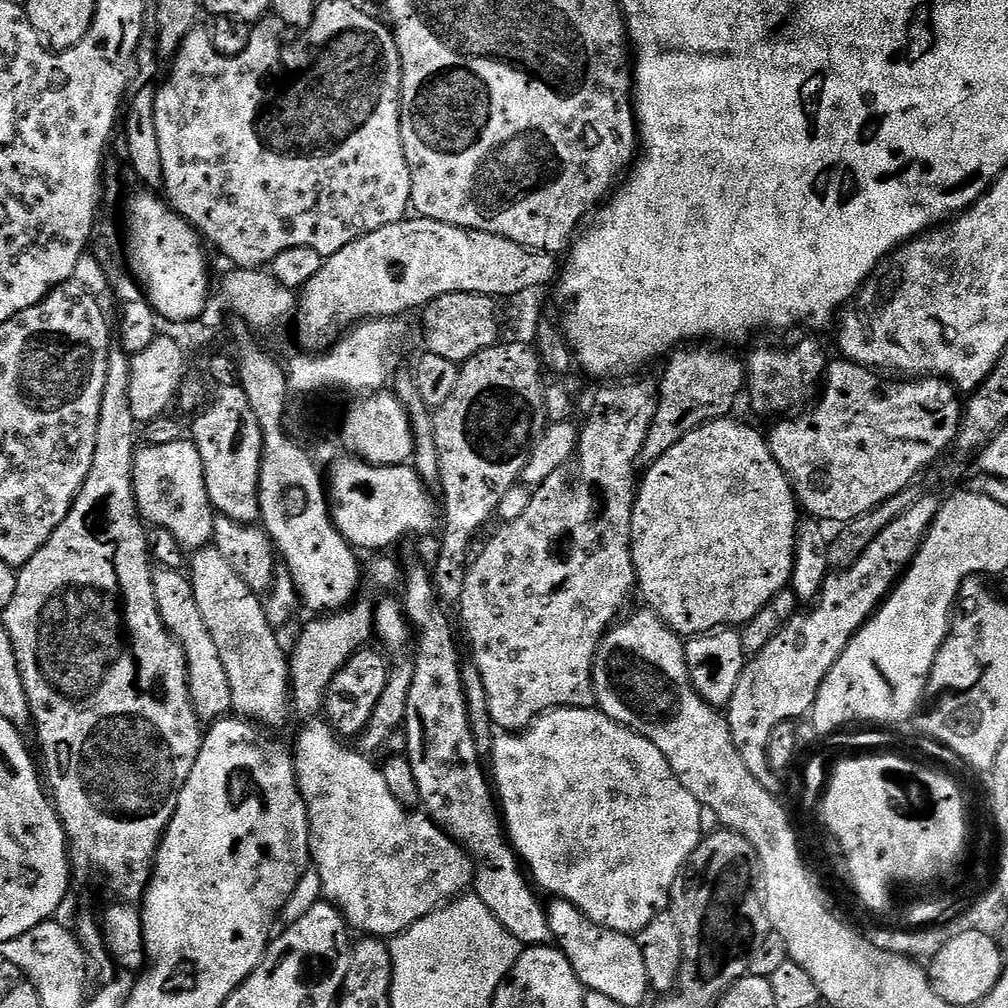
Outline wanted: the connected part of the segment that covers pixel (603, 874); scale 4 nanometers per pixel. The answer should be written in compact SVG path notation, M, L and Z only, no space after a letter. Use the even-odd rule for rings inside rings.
M551 708L524 731L497 735L492 741L490 755L490 784L498 801L498 812L502 817L507 843L522 861L531 883L541 893L549 892L549 897L570 902L598 926L629 934L639 934L658 913L669 907L674 882L682 875L685 864L701 842L705 831L705 813L698 798L694 798L694 794L690 794L690 790L686 790L686 786L676 780L675 774L670 770L670 762L662 758L662 750L658 750L654 742L639 736L631 728L623 728L596 708Z

